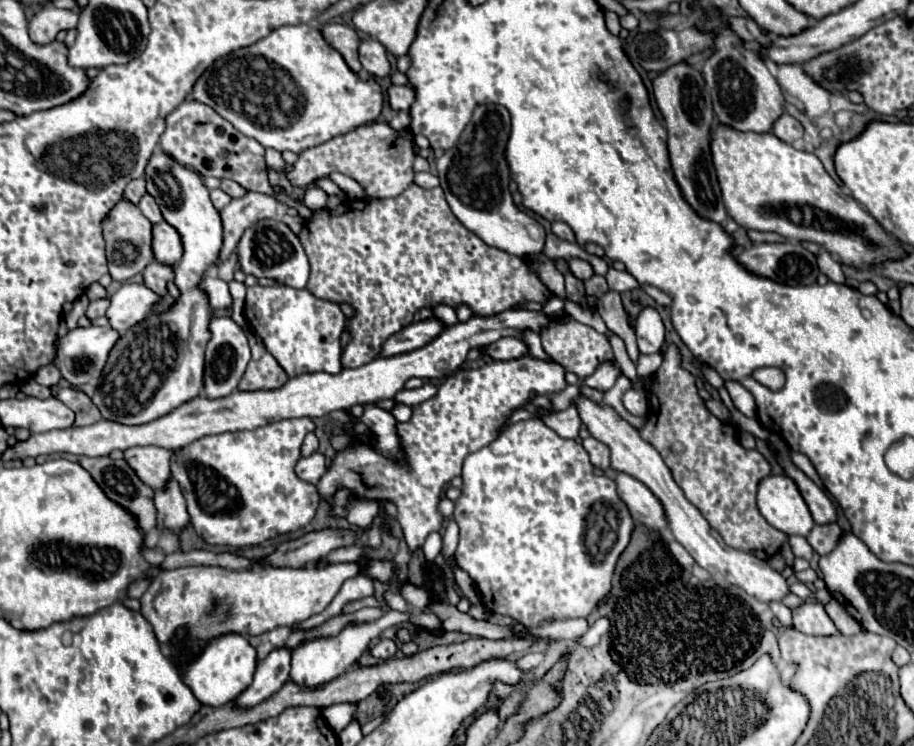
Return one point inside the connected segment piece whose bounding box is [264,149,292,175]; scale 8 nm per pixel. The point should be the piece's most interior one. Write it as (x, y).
(274, 161)

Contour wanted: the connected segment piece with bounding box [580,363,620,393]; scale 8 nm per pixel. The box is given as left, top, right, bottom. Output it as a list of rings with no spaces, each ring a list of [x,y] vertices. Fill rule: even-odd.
[[[602,363],[590,377],[582,379],[580,383],[606,393],[614,385],[614,381],[616,381],[618,375],[620,375],[620,367],[618,365],[614,365],[614,363]]]

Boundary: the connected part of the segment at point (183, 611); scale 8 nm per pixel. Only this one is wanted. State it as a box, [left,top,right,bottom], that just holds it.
[140,561,360,659]

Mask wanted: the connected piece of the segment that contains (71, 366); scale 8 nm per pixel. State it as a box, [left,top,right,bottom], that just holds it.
[56,327,118,385]

